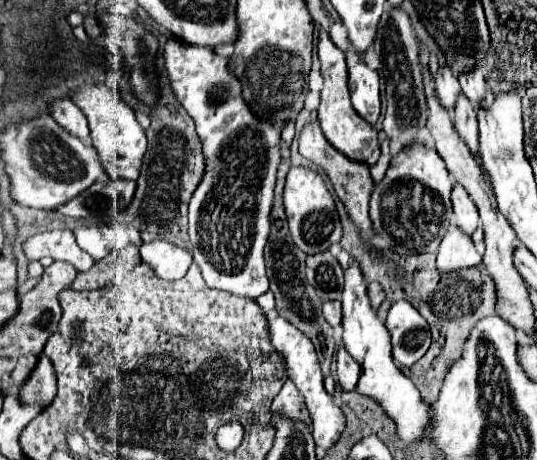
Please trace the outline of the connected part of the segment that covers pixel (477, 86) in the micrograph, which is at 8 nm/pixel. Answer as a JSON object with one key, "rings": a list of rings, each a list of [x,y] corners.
{"rings":[[[478,67],[478,69],[474,69],[472,73],[460,75],[458,79],[460,79],[462,93],[466,95],[466,99],[470,99],[470,103],[478,107],[478,101],[482,101],[482,97],[486,97],[486,93],[488,93],[484,71]]]}

